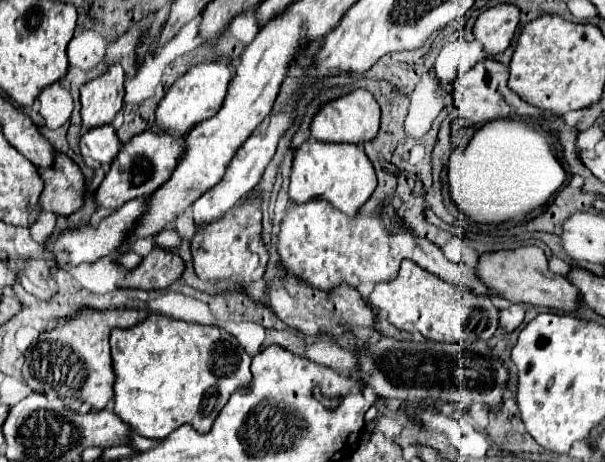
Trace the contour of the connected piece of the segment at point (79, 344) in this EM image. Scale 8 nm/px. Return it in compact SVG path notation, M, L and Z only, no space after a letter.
M120 308L98 312L80 310L74 320L56 326L52 332L40 334L40 338L24 354L22 376L32 392L48 394L56 392L60 398L72 396L76 400L88 402L92 410L104 410L114 398L114 368L110 356L110 330L130 328L142 322L148 310Z

